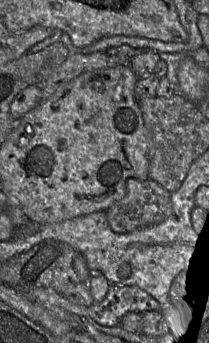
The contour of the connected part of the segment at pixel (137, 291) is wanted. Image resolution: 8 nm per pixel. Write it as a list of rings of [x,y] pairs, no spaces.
[[[111,285],[101,302],[87,307],[89,317],[105,327],[119,326],[120,319],[128,312],[143,313],[160,310],[160,304],[138,287]]]

